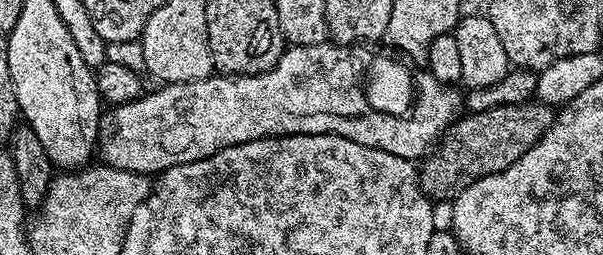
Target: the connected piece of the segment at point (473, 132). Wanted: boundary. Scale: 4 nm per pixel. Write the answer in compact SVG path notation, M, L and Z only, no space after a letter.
M531 101L520 105L500 105L491 111L467 114L450 124L440 142L421 160L418 183L431 201L453 201L468 185L476 185L492 173L516 165L532 145L548 133L554 123L555 108L546 103Z

